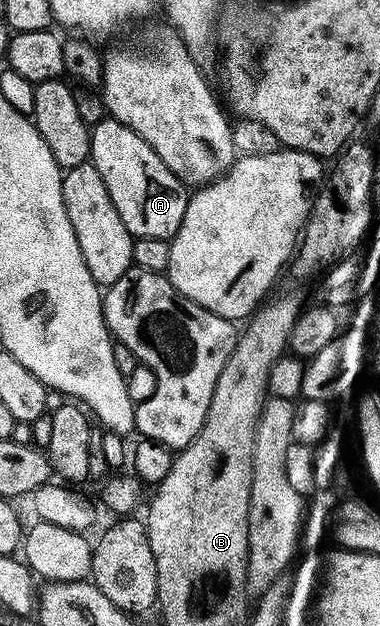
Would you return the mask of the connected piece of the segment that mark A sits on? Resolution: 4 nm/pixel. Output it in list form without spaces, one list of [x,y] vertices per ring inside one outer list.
[[[110,117],[96,125],[94,122],[89,161],[100,172],[109,190],[110,201],[134,238],[170,238],[175,235],[187,206],[186,186],[135,131]]]

